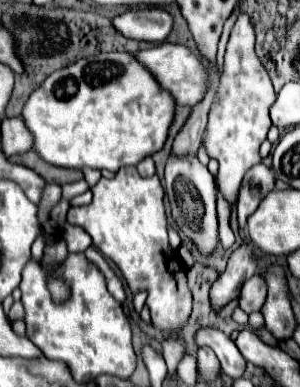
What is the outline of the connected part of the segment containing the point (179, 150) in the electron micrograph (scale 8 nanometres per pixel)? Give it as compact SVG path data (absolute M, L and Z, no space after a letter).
M210 89L206 93L206 99L202 103L198 103L198 107L192 107L192 113L190 113L186 125L182 127L182 131L174 139L172 153L176 157L198 155L198 149L202 145L202 135L204 135L204 129L206 129L206 119L208 119L208 111L210 111L212 101L214 101L214 89Z

